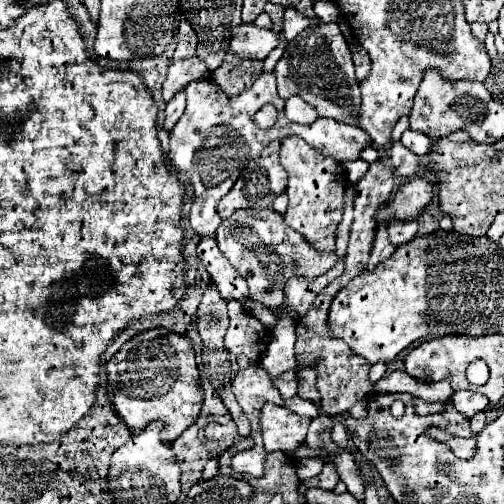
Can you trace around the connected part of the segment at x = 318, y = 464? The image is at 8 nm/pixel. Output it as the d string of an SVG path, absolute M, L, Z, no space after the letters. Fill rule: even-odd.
M303 459L297 463L297 475L301 481L305 481L305 479L317 475L321 471L321 467L323 467L323 461L319 461L319 459Z

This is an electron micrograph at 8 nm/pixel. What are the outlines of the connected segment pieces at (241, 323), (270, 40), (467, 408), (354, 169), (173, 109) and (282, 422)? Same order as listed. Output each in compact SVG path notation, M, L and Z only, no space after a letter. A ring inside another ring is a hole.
M227 301L231 325L225 333L225 349L235 355L247 355L251 363L257 363L269 343L269 329L251 313L247 313L239 301Z
M241 23L231 35L231 53L243 59L265 59L271 49L279 43L277 33L271 29L261 29L253 23Z
M457 391L457 393L453 393L453 405L455 405L455 409L457 411L461 411L465 417L473 417L477 411L483 411L487 405L489 405L489 401L487 401L487 397L485 395L481 395L481 393L473 393L473 391Z
M355 159L355 161L343 161L341 163L343 165L343 169L345 169L345 175L347 175L347 179L351 181L351 183L357 183L361 177L363 177L363 173L367 171L367 161L363 161L363 159Z
M177 93L169 103L167 103L167 109L165 109L165 121L163 121L163 127L167 131L171 131L175 127L175 123L181 119L185 111L185 93Z
M263 405L259 425L265 451L293 453L305 441L309 419L299 417L283 405Z

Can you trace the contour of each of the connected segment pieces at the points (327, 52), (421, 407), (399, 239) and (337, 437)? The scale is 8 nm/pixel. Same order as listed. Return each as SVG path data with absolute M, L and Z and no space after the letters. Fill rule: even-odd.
M313 23L293 41L287 43L283 57L275 65L277 91L281 99L299 95L303 101L311 103L319 117L329 117L335 121L347 121L349 125L359 125L359 81L355 79L351 51L341 35L337 23Z
M415 397L415 407L417 407L417 413L419 413L419 415L421 415L421 413L427 415L427 413L437 413L437 411L441 411L441 409L443 409L443 403L427 403L427 401Z
M391 221L389 223L389 241L399 247L409 243L417 235L417 221Z
M337 422L334 424L331 437L332 440L339 447L345 448L347 446L348 443L347 429L341 422Z

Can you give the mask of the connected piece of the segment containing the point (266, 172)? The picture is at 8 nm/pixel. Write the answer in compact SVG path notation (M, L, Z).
M281 141L269 143L269 145L263 149L261 157L255 159L249 167L243 169L243 173L241 173L241 177L235 181L233 189L219 201L219 217L221 217L221 219L227 219L227 217L233 215L233 211L237 211L237 209L267 209L267 207L271 207L273 199L285 191L287 173L285 173L285 169L283 169L281 163L279 163L279 147L281 147Z

